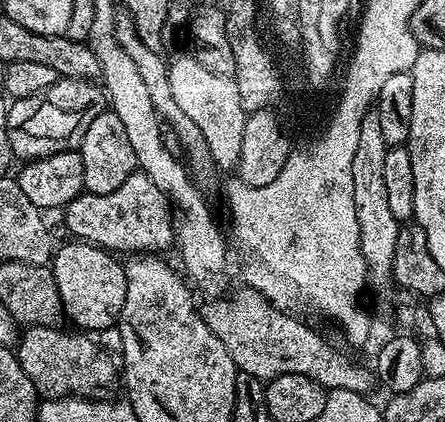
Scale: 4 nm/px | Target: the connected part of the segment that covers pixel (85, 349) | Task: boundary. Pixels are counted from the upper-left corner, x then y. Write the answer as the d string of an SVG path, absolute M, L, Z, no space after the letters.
M33 325L22 330L17 346L17 356L25 375L29 375L33 387L39 392L40 398L52 397L87 397L90 401L106 401L117 389L117 361L110 357L97 342L94 336L83 331L72 331L70 328L54 325Z

